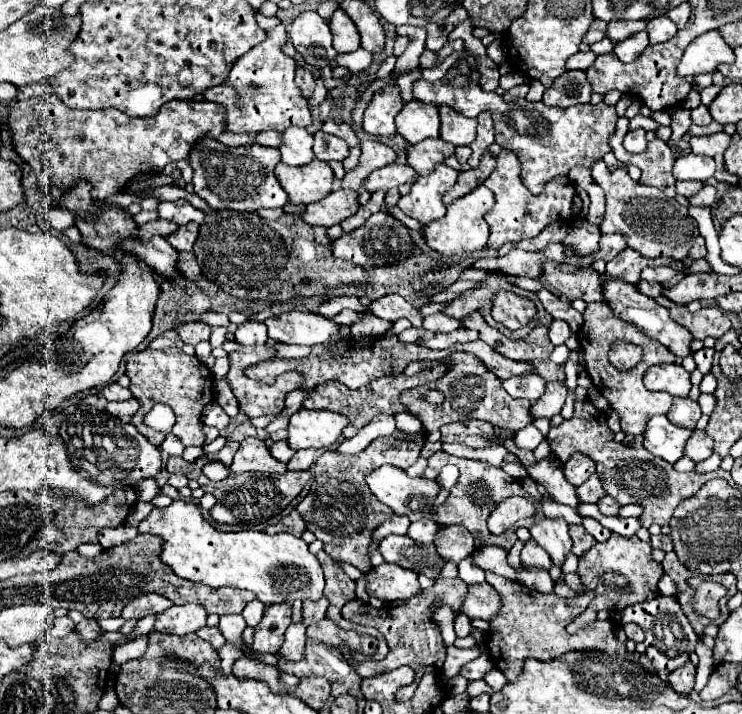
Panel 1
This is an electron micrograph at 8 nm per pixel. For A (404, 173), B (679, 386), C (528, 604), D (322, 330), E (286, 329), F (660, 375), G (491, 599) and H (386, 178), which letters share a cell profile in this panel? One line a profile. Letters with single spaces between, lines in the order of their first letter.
A H
B F
C
D E
G

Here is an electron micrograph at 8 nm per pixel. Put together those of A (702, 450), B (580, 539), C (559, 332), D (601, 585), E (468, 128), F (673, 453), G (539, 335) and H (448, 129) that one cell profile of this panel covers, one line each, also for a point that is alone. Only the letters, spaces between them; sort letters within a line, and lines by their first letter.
A
B
C
D
E H
F
G

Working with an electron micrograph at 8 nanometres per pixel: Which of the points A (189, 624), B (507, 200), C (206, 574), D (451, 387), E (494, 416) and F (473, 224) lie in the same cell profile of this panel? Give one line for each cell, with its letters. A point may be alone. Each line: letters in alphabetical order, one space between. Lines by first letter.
A
B
C
D E
F

